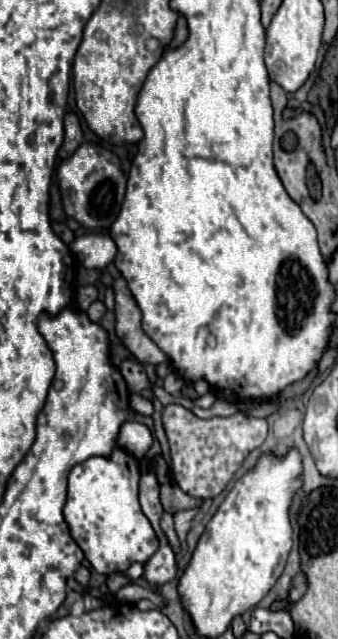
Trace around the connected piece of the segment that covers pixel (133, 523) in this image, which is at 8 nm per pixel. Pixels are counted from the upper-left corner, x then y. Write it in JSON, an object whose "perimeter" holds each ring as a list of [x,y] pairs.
{"perimeter":[[[114,447],[110,457],[92,457],[74,465],[68,475],[64,521],[96,573],[112,575],[126,571],[136,561],[146,563],[160,547],[156,531],[138,503],[138,479],[138,461],[120,447]]]}

